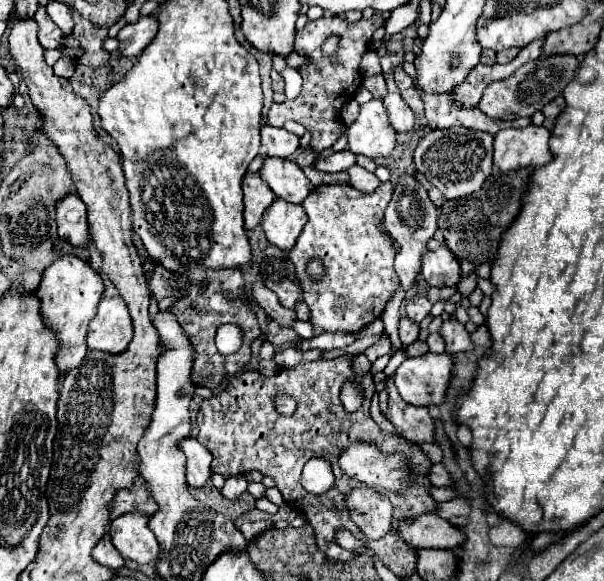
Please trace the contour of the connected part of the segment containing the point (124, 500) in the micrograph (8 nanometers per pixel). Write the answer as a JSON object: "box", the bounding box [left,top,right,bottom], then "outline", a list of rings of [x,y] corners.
{"box":[108,484,158,520],"outline":[[[144,484],[118,490],[116,498],[108,504],[110,520],[116,520],[120,514],[126,514],[126,512],[142,512],[152,516],[156,510],[158,510],[158,504],[152,500]]]}

